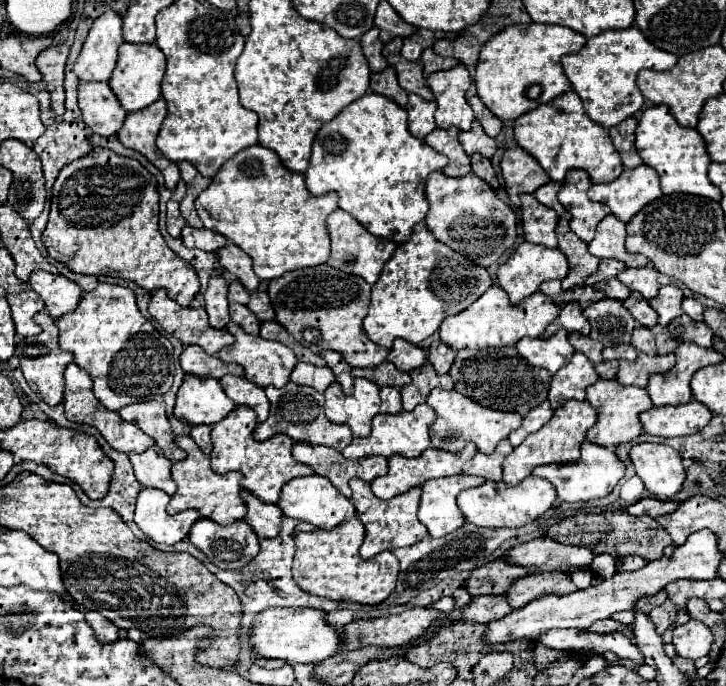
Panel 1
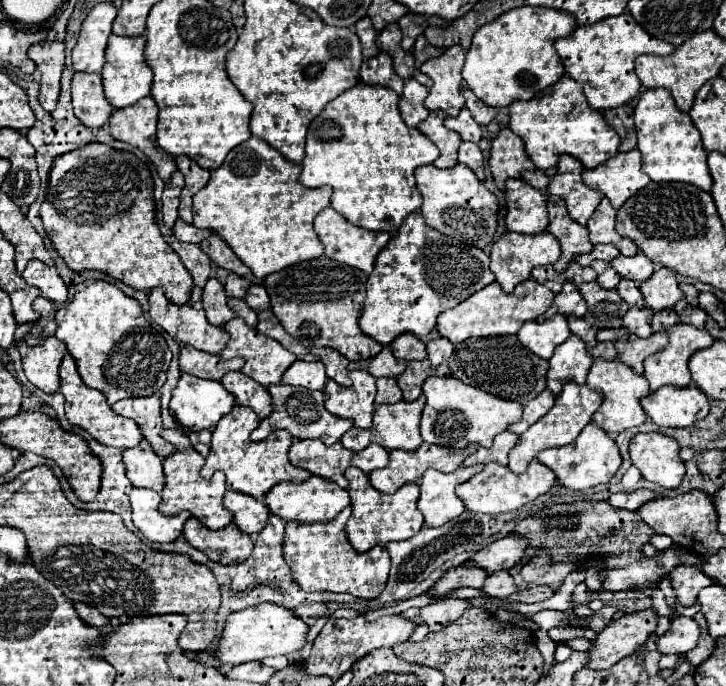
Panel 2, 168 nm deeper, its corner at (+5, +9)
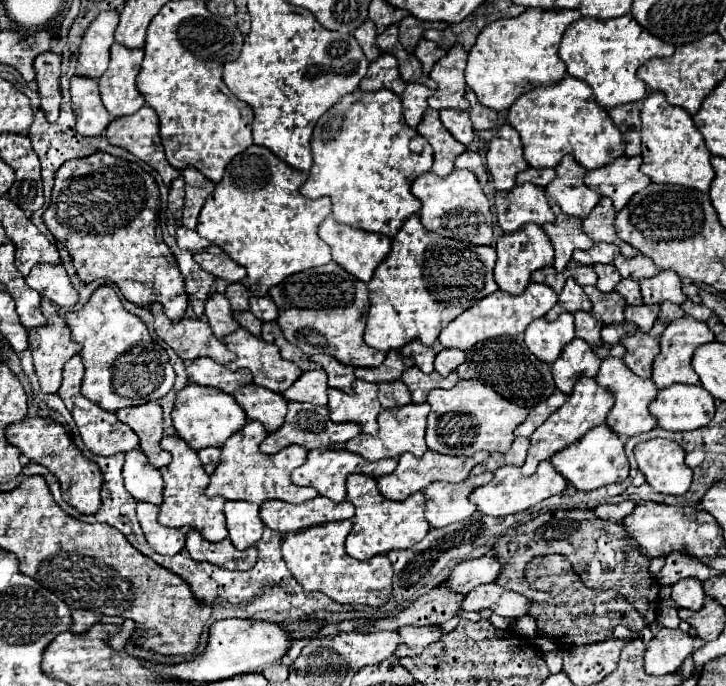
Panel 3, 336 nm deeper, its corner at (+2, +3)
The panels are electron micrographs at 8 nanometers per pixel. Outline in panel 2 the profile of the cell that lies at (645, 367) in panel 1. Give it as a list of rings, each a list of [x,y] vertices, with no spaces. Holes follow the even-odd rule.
[[[664,330],[652,334],[646,340],[632,336],[628,342],[616,342],[618,360],[622,360],[634,372],[642,374],[644,372],[644,360],[656,352],[662,352],[666,348],[666,344],[668,344],[668,334]]]

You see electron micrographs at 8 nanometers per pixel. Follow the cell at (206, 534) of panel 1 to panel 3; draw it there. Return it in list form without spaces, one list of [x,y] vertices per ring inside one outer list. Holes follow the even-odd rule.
[[[191,530],[187,534],[185,548],[195,562],[209,562],[225,570],[247,570],[255,564],[255,558],[257,558],[253,548],[247,548],[241,552],[229,542],[229,538],[221,542],[209,542],[201,534],[197,534],[197,530]]]

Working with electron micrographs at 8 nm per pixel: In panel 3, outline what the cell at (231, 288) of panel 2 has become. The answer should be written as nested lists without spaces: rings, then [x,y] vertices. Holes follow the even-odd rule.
[[[241,282],[229,284],[225,296],[229,298],[233,310],[249,310],[249,290]]]

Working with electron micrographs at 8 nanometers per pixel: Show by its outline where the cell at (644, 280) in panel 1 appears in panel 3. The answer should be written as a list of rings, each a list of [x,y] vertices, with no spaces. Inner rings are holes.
[[[637,254],[635,258],[625,258],[625,256],[615,256],[613,260],[617,272],[621,274],[621,278],[633,278],[633,280],[641,280],[641,278],[651,278],[655,276],[659,270],[653,264],[651,258]]]

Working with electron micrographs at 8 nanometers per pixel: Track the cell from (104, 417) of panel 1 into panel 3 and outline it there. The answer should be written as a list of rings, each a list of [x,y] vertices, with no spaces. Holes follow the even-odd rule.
[[[73,356],[71,360],[67,360],[67,364],[63,366],[63,384],[59,388],[59,396],[61,400],[65,402],[67,410],[71,412],[75,424],[79,426],[79,432],[81,432],[81,438],[83,438],[83,444],[93,452],[93,454],[99,454],[99,456],[113,456],[113,454],[119,454],[119,452],[129,452],[129,450],[135,450],[139,448],[139,442],[137,442],[137,436],[133,434],[133,430],[129,430],[129,426],[125,426],[123,422],[117,420],[117,416],[113,412],[107,412],[103,408],[99,408],[97,404],[93,404],[91,400],[87,400],[79,388],[81,388],[81,380],[83,380],[83,362],[81,362],[81,356]]]

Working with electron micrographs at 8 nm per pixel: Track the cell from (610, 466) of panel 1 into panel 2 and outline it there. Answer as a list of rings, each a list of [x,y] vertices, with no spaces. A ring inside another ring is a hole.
[[[594,422],[586,424],[584,430],[580,432],[580,436],[562,448],[554,448],[554,450],[542,450],[536,456],[542,464],[546,464],[558,478],[558,482],[562,486],[566,486],[568,490],[586,490],[598,484],[608,484],[608,480],[616,474],[616,470],[622,464],[620,452],[616,442],[600,428],[596,428]]]

